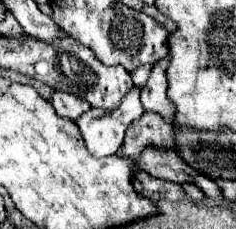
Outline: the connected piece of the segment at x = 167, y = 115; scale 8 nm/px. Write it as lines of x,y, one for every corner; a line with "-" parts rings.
168,57
160,59
160,63
156,63
152,67
148,83
144,85
144,89
140,93
140,101
146,111
160,113
168,123
172,123
176,109
174,109
174,103
166,95
166,81
164,81
166,67
168,67

